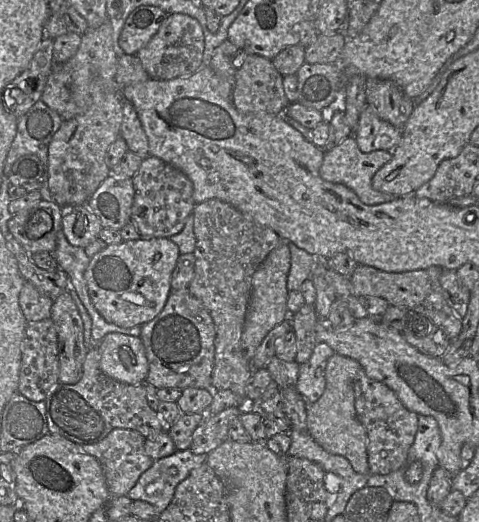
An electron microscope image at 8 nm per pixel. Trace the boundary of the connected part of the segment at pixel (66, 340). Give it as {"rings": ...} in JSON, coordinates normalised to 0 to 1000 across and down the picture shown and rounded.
{"rings":[[[134,559],[113,573],[104,607],[119,630],[123,655],[123,732],[157,736],[173,718],[173,695],[186,670],[175,653],[175,628],[169,605],[144,559]]]}

